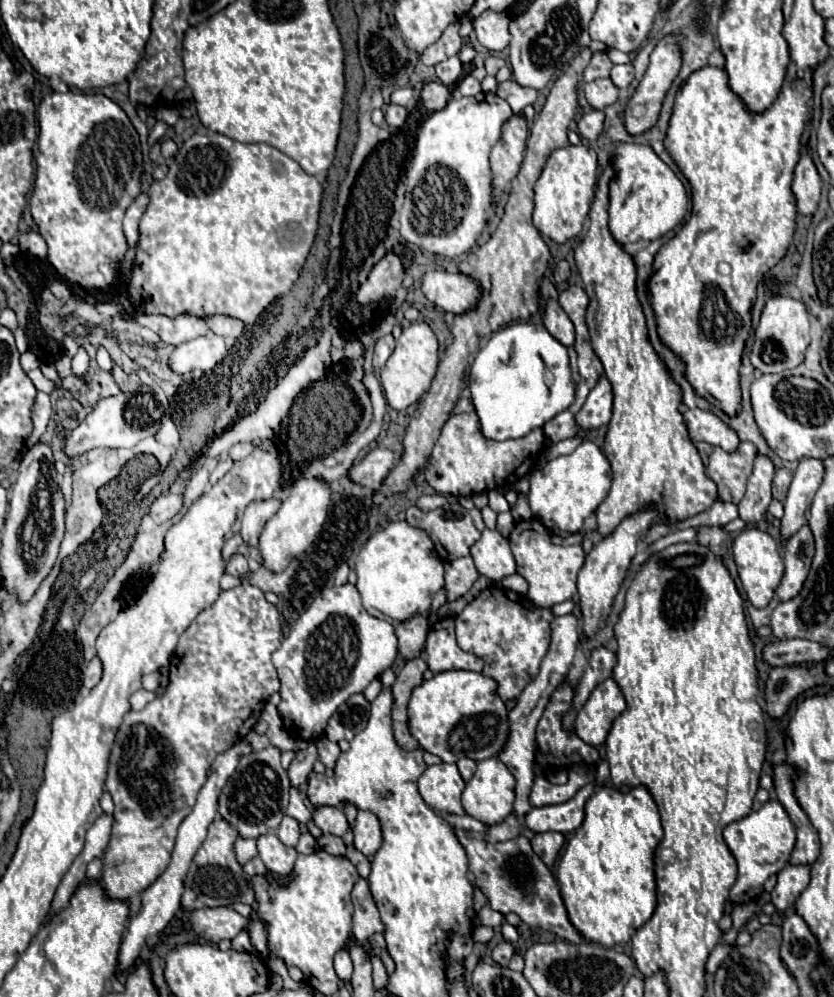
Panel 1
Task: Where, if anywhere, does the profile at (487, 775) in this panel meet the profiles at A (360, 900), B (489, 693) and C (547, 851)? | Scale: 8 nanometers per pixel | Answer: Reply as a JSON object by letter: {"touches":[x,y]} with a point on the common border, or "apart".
{"A":"apart","B":{"touches":[486,758]},"C":"apart"}

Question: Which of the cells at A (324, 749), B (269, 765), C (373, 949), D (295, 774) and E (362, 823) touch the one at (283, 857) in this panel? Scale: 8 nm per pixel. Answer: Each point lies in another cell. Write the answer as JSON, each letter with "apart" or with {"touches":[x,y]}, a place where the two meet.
{"A":"apart","B":{"touches":[265,833]},"C":"apart","D":"apart","E":"apart"}

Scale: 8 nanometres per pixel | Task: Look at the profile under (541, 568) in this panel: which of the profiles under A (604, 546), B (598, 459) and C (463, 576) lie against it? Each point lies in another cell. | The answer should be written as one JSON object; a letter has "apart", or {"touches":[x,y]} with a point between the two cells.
{"A":{"touches":[577,576]},"B":{"touches":[543,523]},"C":"apart"}

